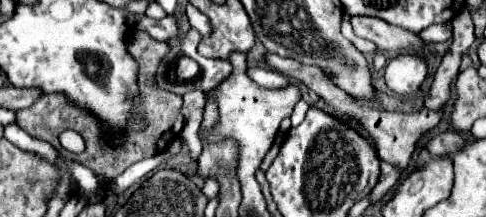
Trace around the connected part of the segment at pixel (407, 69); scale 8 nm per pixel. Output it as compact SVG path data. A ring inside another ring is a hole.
M411 53L393 57L385 67L385 83L397 95L411 95L419 91L425 75L427 67L423 57Z

